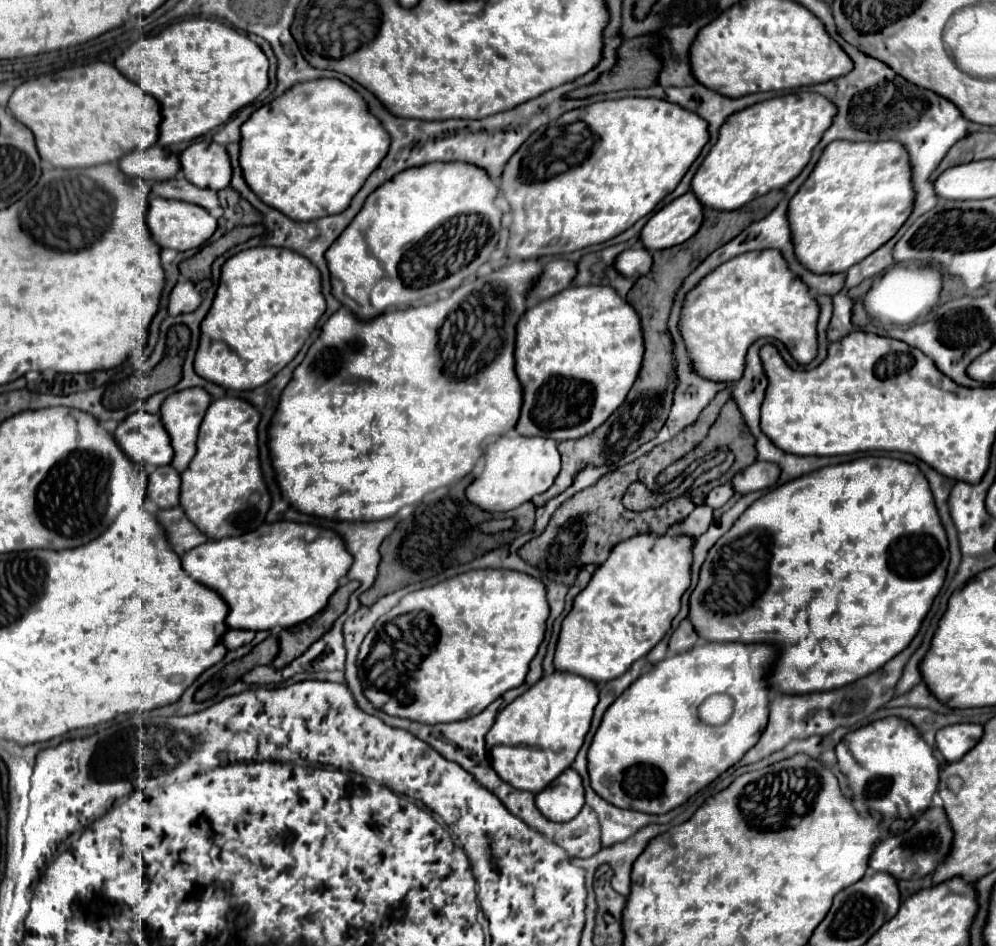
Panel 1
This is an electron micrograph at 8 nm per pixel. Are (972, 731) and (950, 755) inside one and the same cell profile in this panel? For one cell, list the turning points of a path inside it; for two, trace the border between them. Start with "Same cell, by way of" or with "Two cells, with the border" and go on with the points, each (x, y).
Same cell, by way of (958, 728)

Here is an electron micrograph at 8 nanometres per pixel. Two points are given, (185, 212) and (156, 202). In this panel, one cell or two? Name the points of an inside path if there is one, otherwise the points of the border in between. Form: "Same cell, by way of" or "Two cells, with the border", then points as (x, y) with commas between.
Same cell, by way of (171, 211)

